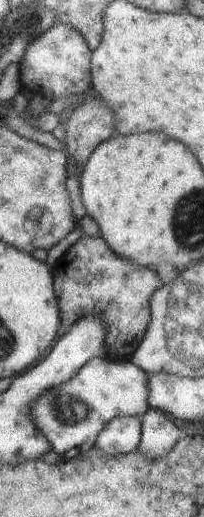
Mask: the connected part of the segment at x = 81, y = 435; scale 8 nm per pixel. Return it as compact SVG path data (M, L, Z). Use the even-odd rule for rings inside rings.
M93 358L64 384L45 392L32 405L35 423L62 459L85 454L110 419L119 416L139 418L148 409L146 373L128 358Z

